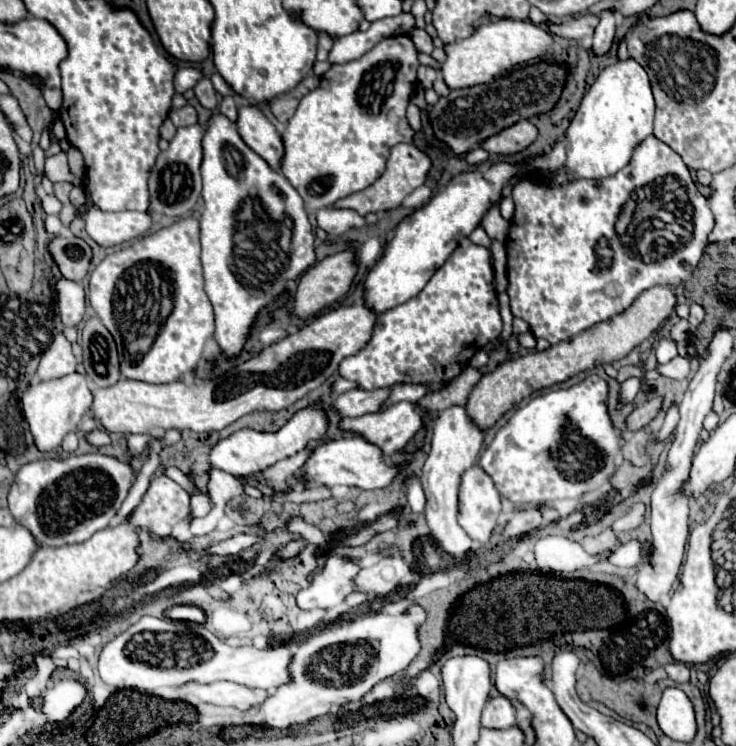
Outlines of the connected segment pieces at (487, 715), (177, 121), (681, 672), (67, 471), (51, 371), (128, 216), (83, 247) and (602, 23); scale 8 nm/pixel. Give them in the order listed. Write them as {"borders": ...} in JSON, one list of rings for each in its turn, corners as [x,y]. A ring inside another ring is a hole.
{"borders":[[[[497,696],[497,698],[487,700],[487,704],[483,708],[481,724],[485,728],[495,728],[495,730],[515,726],[515,708],[513,708],[513,704],[505,696]]],[[[183,106],[181,110],[173,110],[171,114],[169,114],[169,118],[173,120],[173,124],[179,128],[179,126],[193,126],[193,124],[197,124],[197,112],[195,112],[195,108],[193,106]]],[[[671,662],[665,666],[667,674],[671,680],[675,682],[689,682],[689,668],[687,664],[681,664],[681,662]]],[[[83,454],[83,456],[69,456],[65,460],[29,462],[19,468],[15,482],[11,486],[9,512],[19,526],[27,528],[33,534],[37,544],[51,546],[51,548],[77,544],[87,540],[91,534],[105,530],[111,524],[111,520],[115,518],[121,502],[125,500],[133,484],[133,478],[135,478],[135,472],[131,470],[131,466],[103,454]]],[[[57,334],[41,356],[41,362],[37,368],[37,378],[39,380],[63,378],[67,374],[73,374],[75,368],[77,368],[77,360],[71,352],[69,340],[63,334]]],[[[85,200],[85,230],[101,246],[117,246],[143,236],[153,218],[147,212],[103,212],[91,200]]],[[[57,236],[49,248],[55,264],[67,280],[81,282],[85,278],[93,258],[91,246],[85,240],[77,236]]],[[[603,10],[599,14],[599,24],[595,28],[595,36],[593,36],[593,52],[595,54],[605,54],[611,48],[613,36],[615,36],[615,20],[617,14],[613,10]]]]}

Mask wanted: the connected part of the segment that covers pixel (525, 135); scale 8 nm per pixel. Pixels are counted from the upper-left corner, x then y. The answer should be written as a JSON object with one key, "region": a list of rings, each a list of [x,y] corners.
{"region":[[[523,120],[521,124],[515,124],[513,128],[507,128],[505,132],[493,136],[493,140],[485,140],[483,148],[487,152],[495,152],[501,156],[513,156],[525,150],[531,142],[535,142],[535,138],[537,128],[529,120]]]}

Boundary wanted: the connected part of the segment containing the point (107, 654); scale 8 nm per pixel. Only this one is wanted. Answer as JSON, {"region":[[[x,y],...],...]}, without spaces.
{"region":[[[145,616],[137,624],[121,632],[121,648],[109,640],[99,652],[99,676],[105,684],[131,688],[141,694],[155,694],[161,688],[179,686],[189,680],[213,682],[229,680],[251,688],[277,688],[289,680],[287,666],[291,660],[289,644],[269,646],[265,650],[253,646],[229,646],[209,630],[193,622]]]}

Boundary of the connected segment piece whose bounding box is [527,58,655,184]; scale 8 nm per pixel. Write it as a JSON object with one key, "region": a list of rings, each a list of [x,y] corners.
{"region":[[[633,60],[607,66],[587,94],[565,132],[565,140],[557,142],[549,152],[531,158],[529,172],[549,180],[549,184],[565,184],[577,178],[609,178],[631,162],[633,150],[653,132],[655,102],[647,72]]]}

